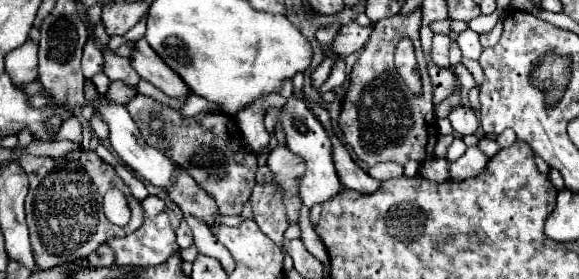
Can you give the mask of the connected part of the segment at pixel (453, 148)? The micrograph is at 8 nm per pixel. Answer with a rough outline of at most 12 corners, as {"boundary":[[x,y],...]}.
{"boundary":[[455,138],[453,144],[447,150],[449,162],[463,154],[467,146],[463,144],[461,138]]}

